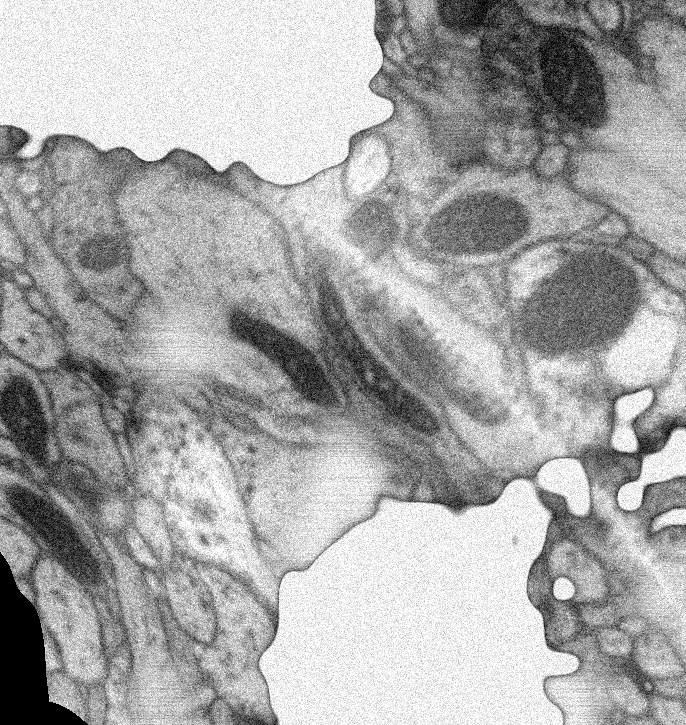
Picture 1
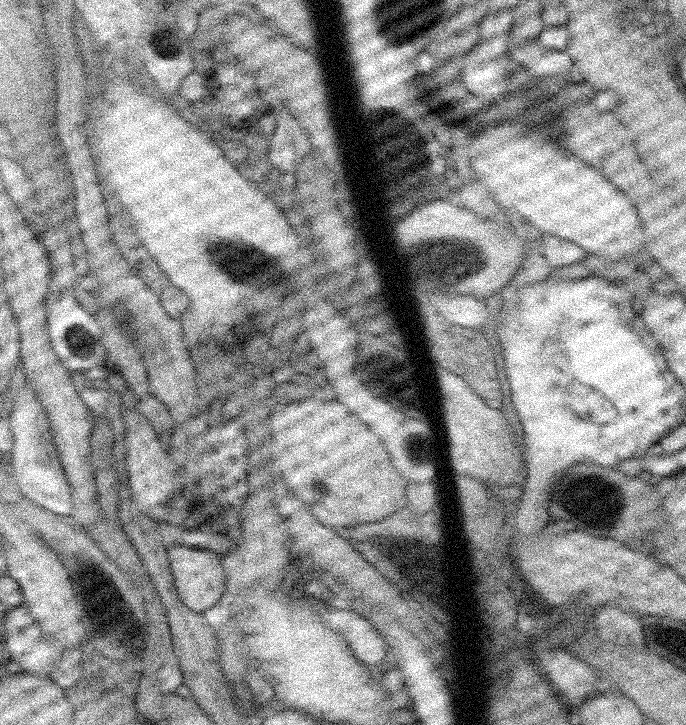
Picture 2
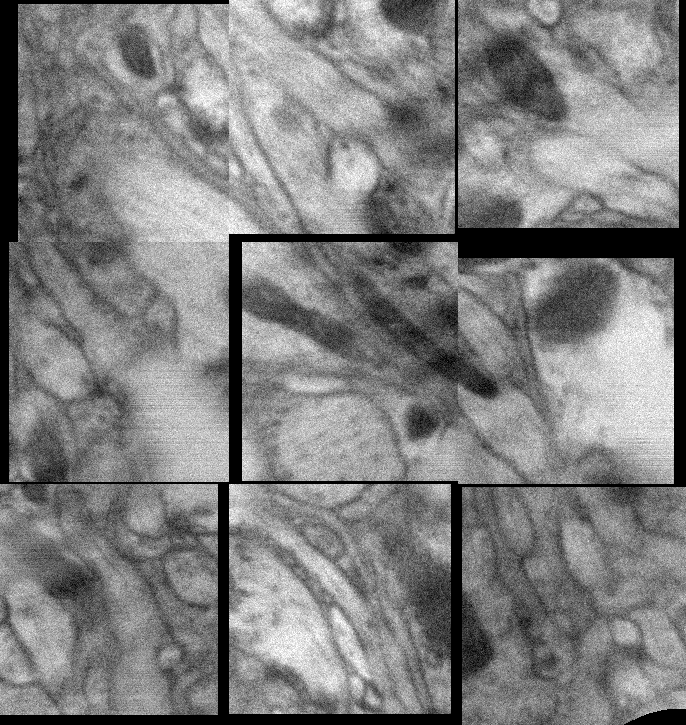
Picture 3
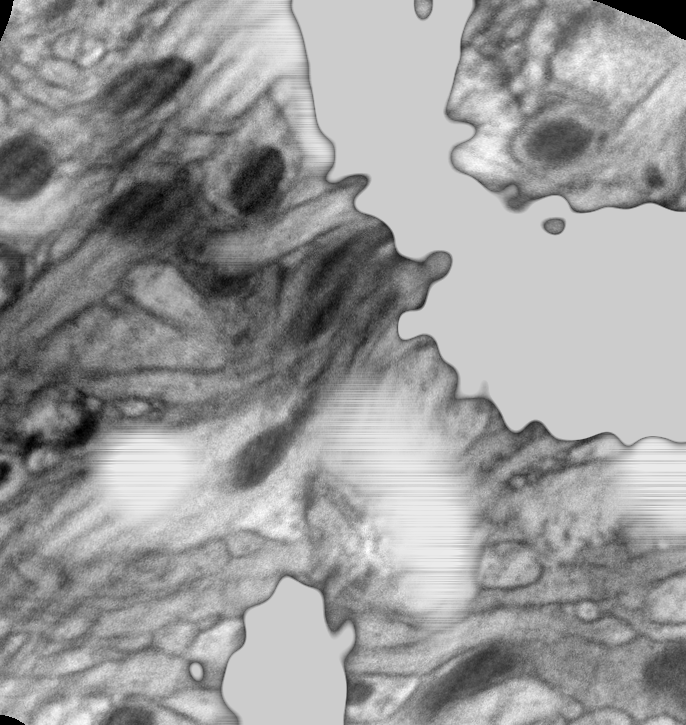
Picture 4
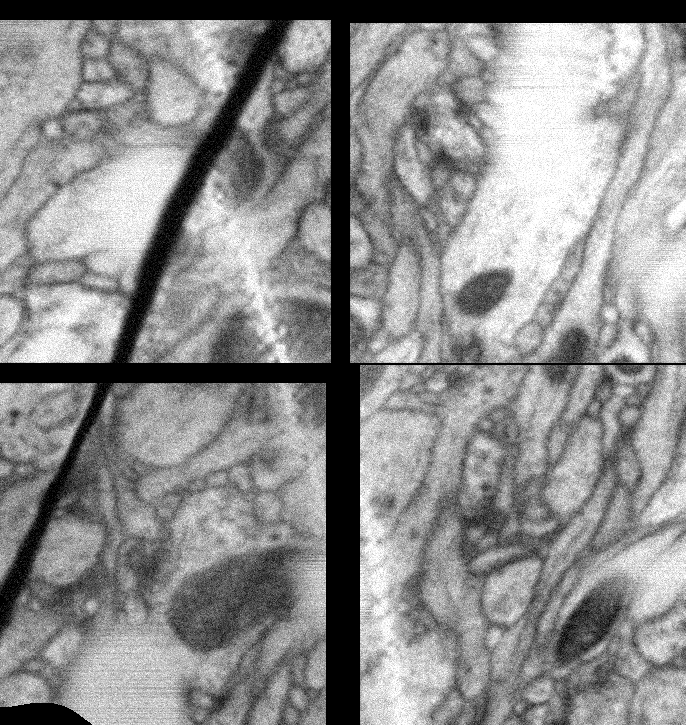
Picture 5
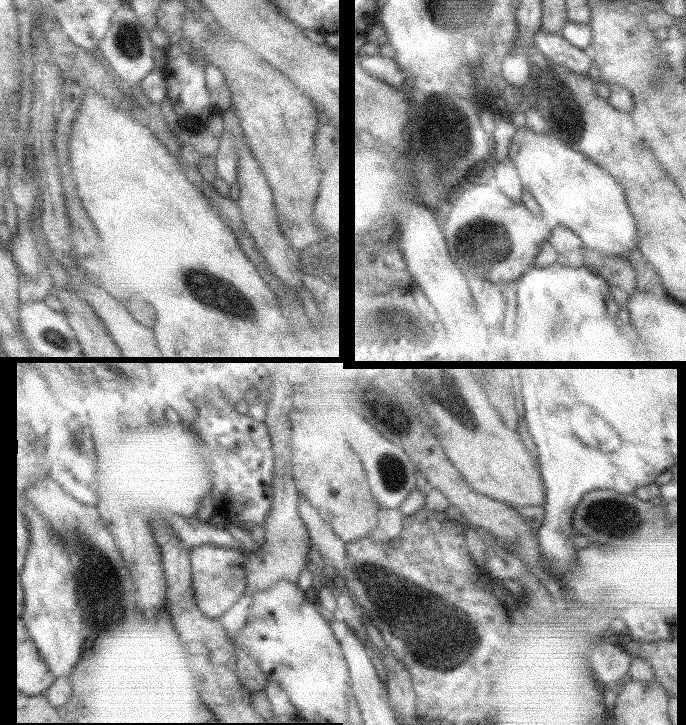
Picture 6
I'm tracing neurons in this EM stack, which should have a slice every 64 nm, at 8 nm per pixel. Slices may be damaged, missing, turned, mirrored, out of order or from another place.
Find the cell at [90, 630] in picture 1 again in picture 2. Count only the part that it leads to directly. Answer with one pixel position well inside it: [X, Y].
[50, 595]

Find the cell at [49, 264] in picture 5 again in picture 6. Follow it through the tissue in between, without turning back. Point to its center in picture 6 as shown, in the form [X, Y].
[615, 270]

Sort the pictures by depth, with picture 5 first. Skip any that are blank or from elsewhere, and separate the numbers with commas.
5, 2, 6, 4, 3, 1

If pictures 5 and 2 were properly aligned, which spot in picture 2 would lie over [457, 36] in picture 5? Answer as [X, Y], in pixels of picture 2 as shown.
[205, 15]

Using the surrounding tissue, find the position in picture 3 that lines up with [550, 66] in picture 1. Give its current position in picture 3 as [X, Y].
[494, 61]

